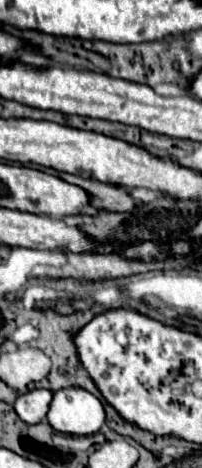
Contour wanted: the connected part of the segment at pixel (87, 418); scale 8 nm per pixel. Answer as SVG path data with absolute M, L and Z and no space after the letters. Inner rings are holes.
M67 387L53 393L47 421L55 431L67 435L93 435L105 423L105 411L93 393L81 387Z

